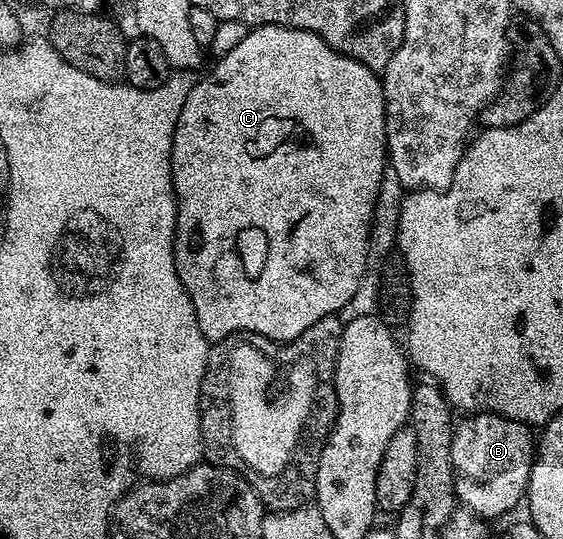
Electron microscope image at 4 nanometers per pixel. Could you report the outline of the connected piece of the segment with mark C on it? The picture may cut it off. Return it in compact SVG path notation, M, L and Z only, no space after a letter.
M263 23L246 30L243 41L239 41L239 45L235 45L235 49L231 49L231 53L220 56L216 62L217 64L202 79L200 76L194 82L191 93L187 93L187 101L183 101L183 105L177 112L177 124L175 125L175 133L173 134L173 148L171 149L173 192L177 194L177 228L173 234L173 261L175 263L175 269L177 270L179 281L183 285L183 289L189 295L199 329L204 333L206 339L210 341L225 341L233 337L236 331L245 331L241 333L248 333L250 336L260 337L266 341L272 341L277 345L289 343L292 339L298 339L307 329L311 329L311 325L315 325L315 321L323 321L323 317L337 315L341 312L343 305L347 305L347 301L351 301L355 289L359 289L359 281L363 281L363 277L367 274L365 262L369 259L369 251L371 252L369 226L371 225L371 217L373 216L373 206L379 193L379 185L387 170L385 88L382 80L379 78L378 72L372 71L370 67L363 65L359 61L355 61L351 57L341 55L335 49L331 49L331 45L327 45L327 41L323 41L315 33L301 31L297 27L282 27L275 23Z

